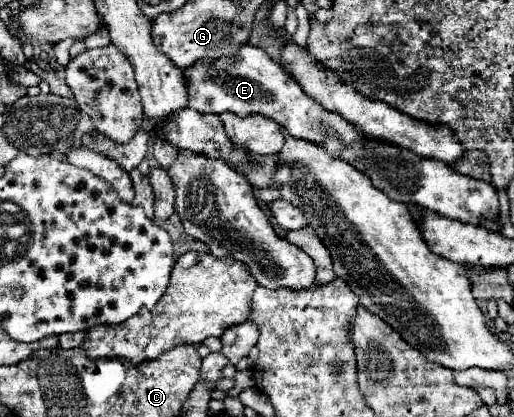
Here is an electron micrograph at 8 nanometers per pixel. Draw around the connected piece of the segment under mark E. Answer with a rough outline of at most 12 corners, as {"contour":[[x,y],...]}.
{"contour":[[254,45],[186,71],[190,109],[266,115],[394,201],[472,225],[492,183],[370,139]]}

